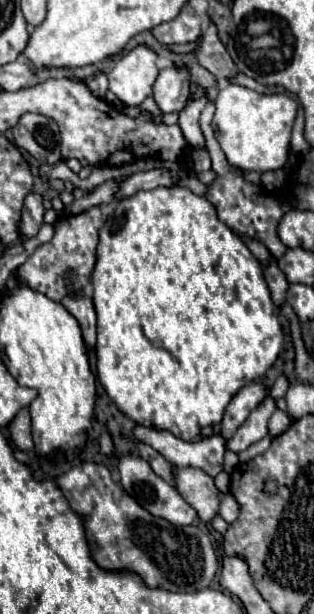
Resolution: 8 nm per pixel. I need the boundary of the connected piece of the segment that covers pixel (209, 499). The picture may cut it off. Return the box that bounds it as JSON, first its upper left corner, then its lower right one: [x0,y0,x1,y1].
[173,468,219,522]

